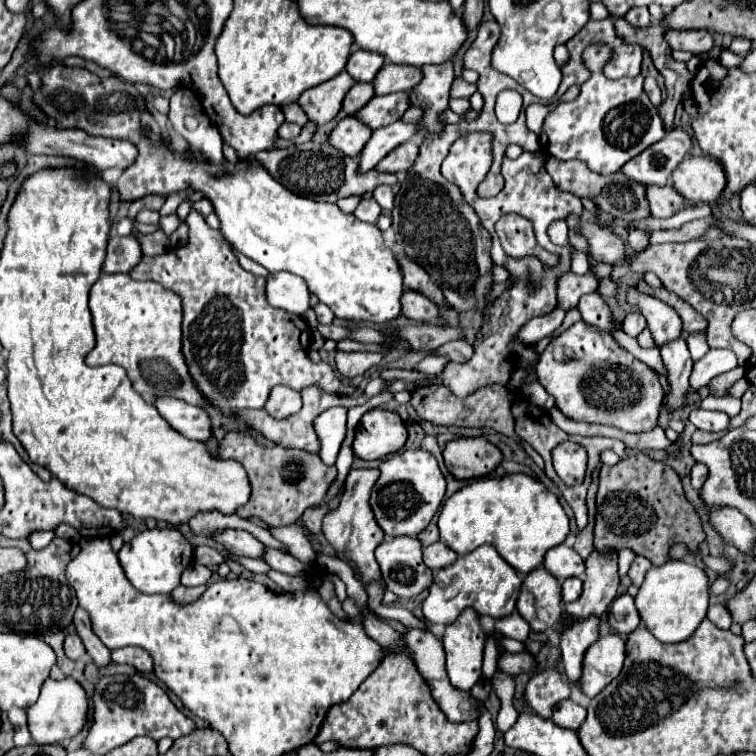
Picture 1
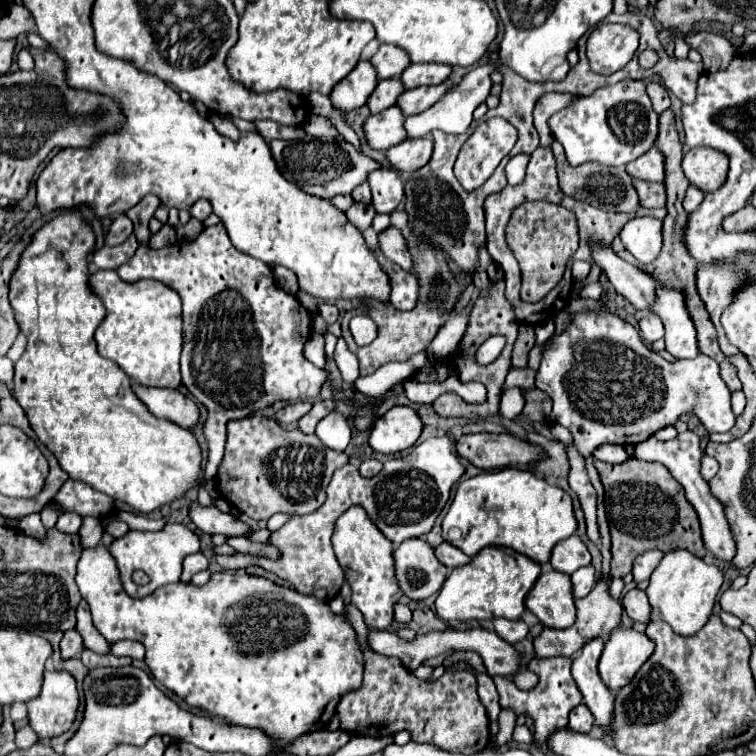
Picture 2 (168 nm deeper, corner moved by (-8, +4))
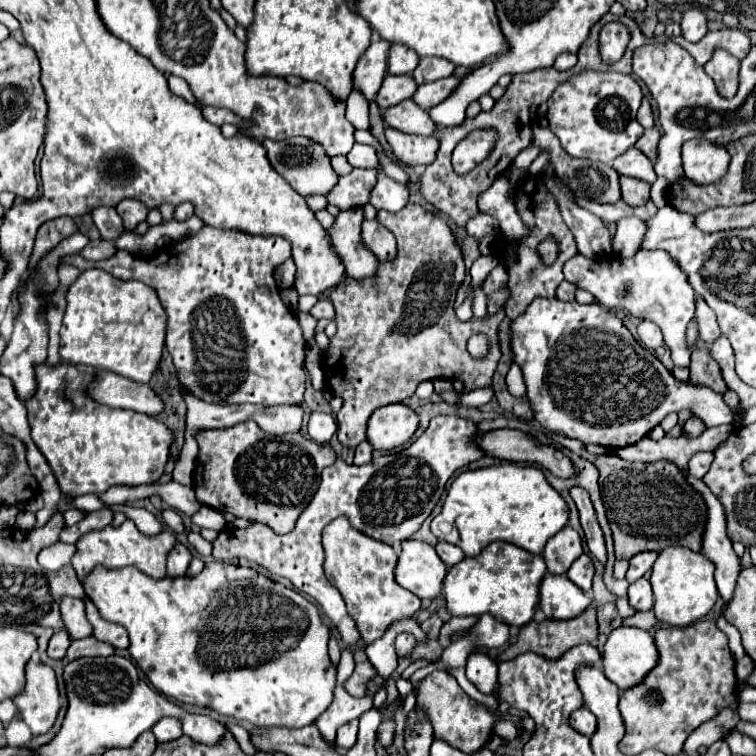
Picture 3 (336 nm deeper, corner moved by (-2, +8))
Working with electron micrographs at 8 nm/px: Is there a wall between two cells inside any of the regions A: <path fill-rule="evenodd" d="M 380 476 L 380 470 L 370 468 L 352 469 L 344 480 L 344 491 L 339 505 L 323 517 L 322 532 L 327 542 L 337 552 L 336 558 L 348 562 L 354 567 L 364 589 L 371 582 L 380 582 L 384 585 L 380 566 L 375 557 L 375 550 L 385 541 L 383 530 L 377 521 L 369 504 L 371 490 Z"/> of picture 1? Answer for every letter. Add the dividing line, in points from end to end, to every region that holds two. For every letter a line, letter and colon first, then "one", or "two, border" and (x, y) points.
A: one

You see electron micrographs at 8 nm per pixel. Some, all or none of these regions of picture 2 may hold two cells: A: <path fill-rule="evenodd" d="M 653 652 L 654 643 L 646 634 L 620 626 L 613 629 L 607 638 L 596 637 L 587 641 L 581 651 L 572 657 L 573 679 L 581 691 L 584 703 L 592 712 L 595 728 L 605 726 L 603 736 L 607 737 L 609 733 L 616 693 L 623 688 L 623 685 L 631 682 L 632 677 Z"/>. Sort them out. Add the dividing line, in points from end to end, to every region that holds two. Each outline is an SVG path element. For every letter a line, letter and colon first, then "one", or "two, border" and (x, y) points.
A: two, border (605, 638), (598, 657), (597, 670), (600, 680), (615, 693)

